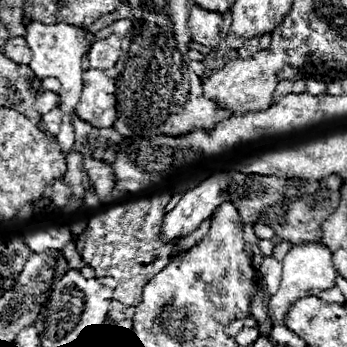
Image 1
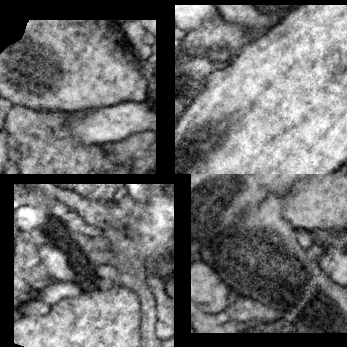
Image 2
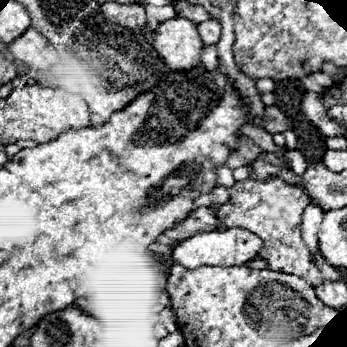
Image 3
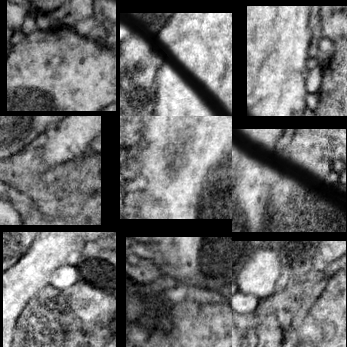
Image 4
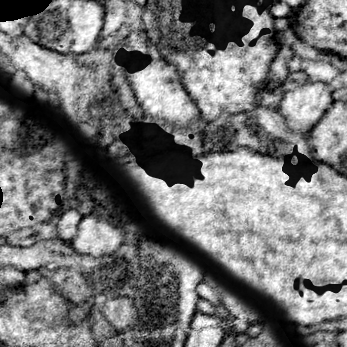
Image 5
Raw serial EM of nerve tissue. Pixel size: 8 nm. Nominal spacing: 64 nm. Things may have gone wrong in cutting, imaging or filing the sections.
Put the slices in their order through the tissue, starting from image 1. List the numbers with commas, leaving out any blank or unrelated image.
1, 2, 3, 4, 5

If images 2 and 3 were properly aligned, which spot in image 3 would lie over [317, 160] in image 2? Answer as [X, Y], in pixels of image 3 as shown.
[28, 174]

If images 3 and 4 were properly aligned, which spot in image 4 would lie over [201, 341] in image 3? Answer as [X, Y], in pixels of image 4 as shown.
[60, 44]

